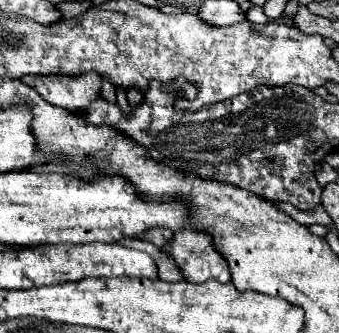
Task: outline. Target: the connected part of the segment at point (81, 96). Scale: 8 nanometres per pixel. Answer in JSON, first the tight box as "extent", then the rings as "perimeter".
{"extent":[23,73,101,113],"perimeter":[[[97,73],[81,75],[81,77],[65,77],[65,75],[39,75],[39,77],[23,77],[25,85],[33,87],[47,103],[67,109],[71,113],[81,113],[91,105],[95,97],[101,95],[101,77]]]}

